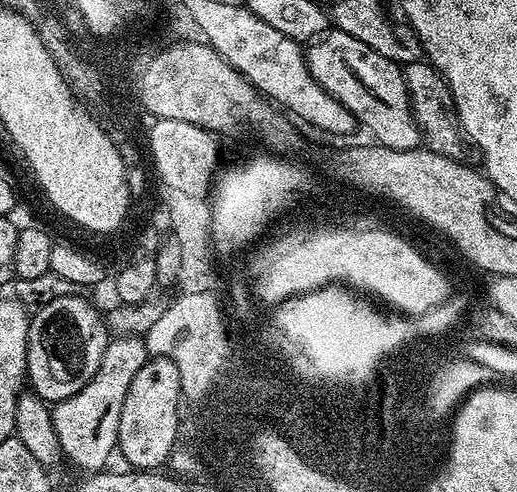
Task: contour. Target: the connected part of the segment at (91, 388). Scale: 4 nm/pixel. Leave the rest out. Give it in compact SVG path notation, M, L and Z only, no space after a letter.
M114 336L103 351L99 371L91 375L83 391L75 391L71 399L63 399L52 406L55 435L61 456L86 474L104 470L110 463L109 456L117 449L119 415L123 415L123 399L127 399L127 387L131 379L143 367L147 359L145 342L140 336Z

